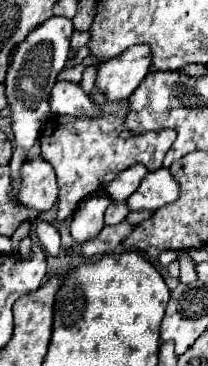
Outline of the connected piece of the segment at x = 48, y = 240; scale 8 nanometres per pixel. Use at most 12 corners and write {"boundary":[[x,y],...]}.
{"boundary":[[33,221],[35,233],[45,251],[59,255],[59,231],[51,223]]}

